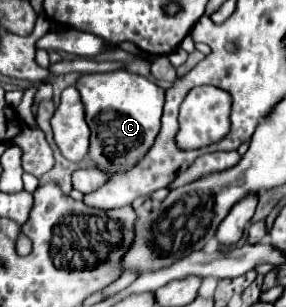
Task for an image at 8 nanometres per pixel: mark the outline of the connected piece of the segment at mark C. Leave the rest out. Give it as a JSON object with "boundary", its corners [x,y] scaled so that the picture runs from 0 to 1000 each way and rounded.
{"boundary":[[[444,231],[297,238],[269,257],[262,290],[297,349],[297,394],[318,420],[318,479],[304,518],[360,550],[381,577],[479,537],[528,485],[556,420],[577,342],[577,290],[500,244]]]}

